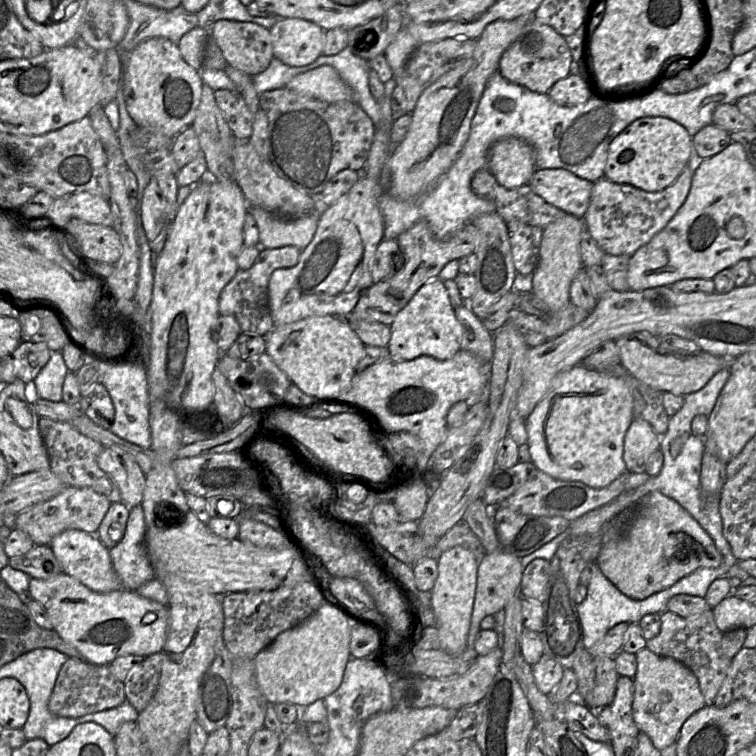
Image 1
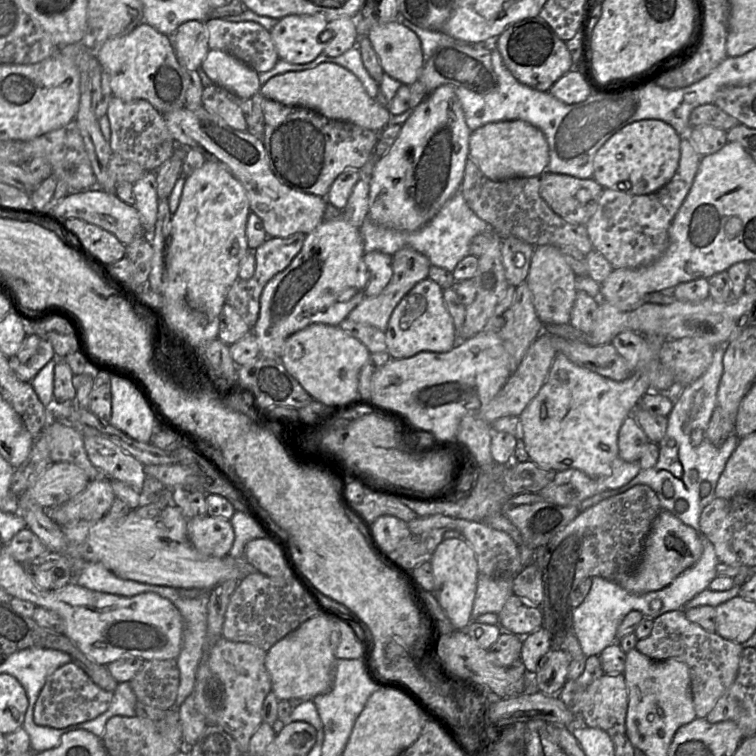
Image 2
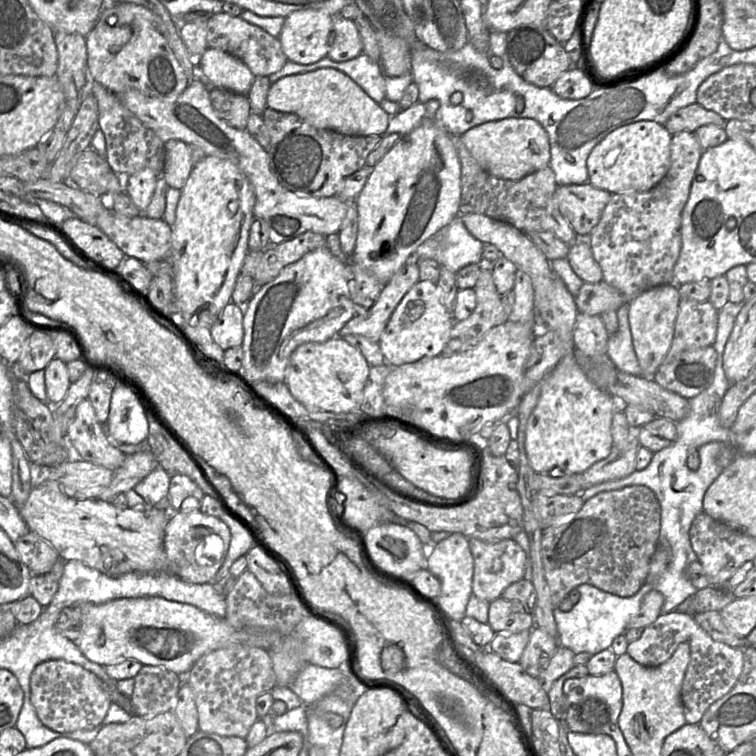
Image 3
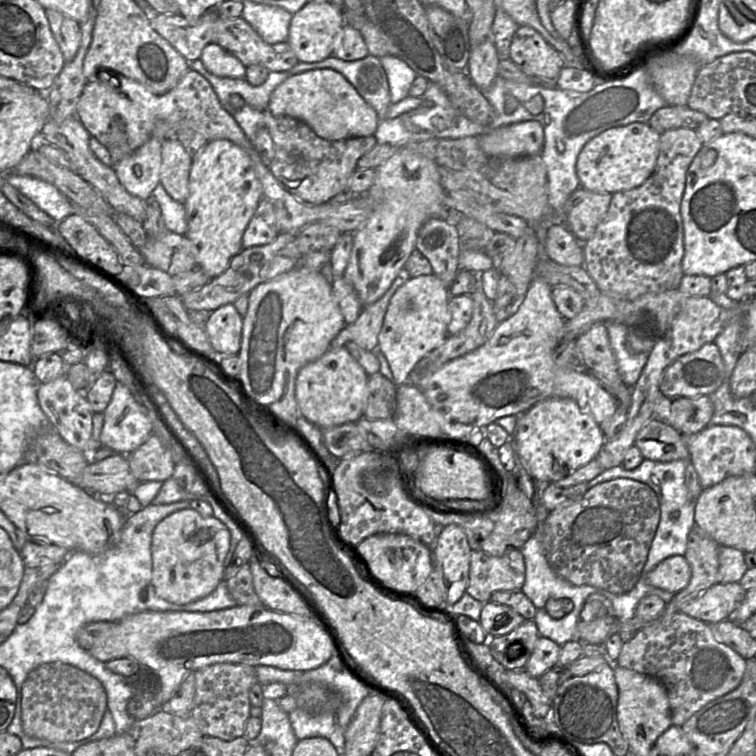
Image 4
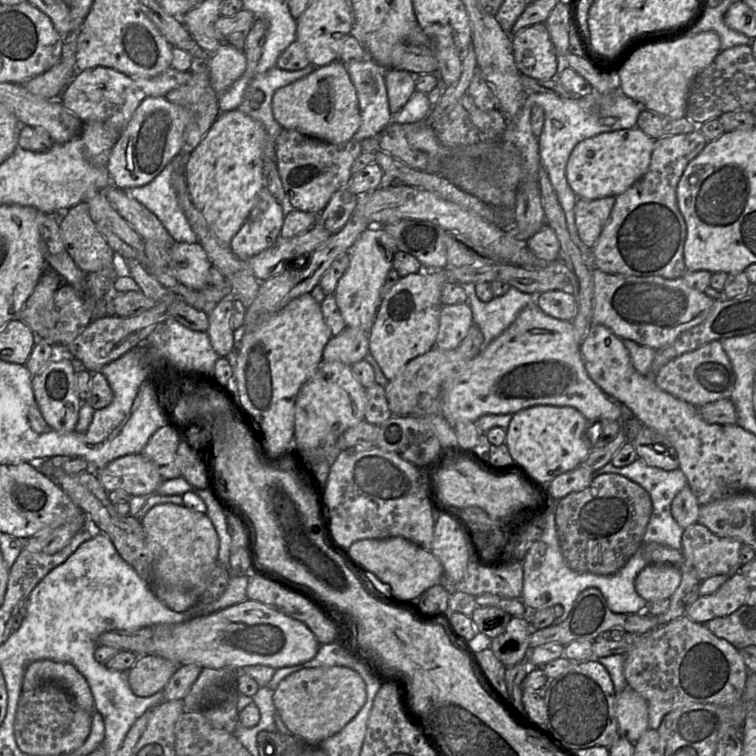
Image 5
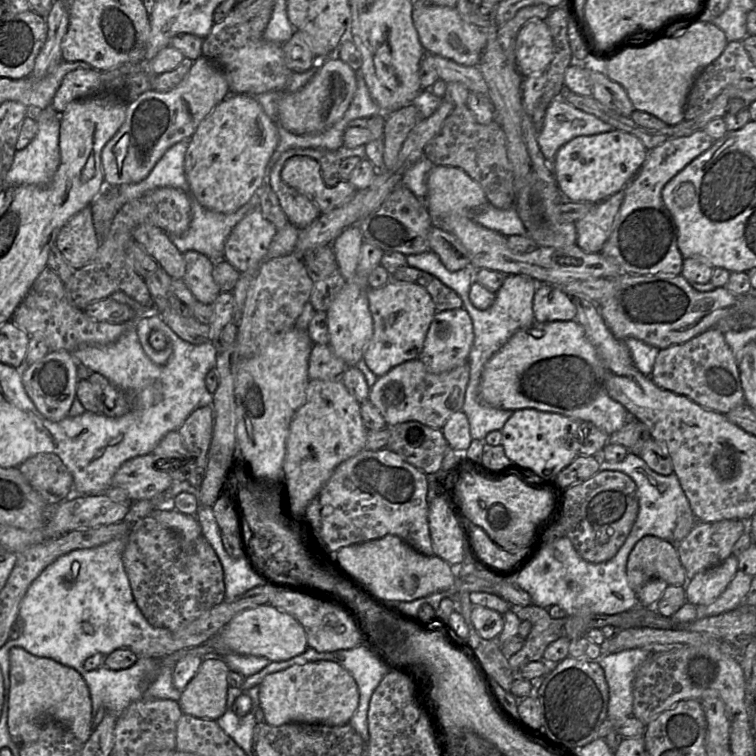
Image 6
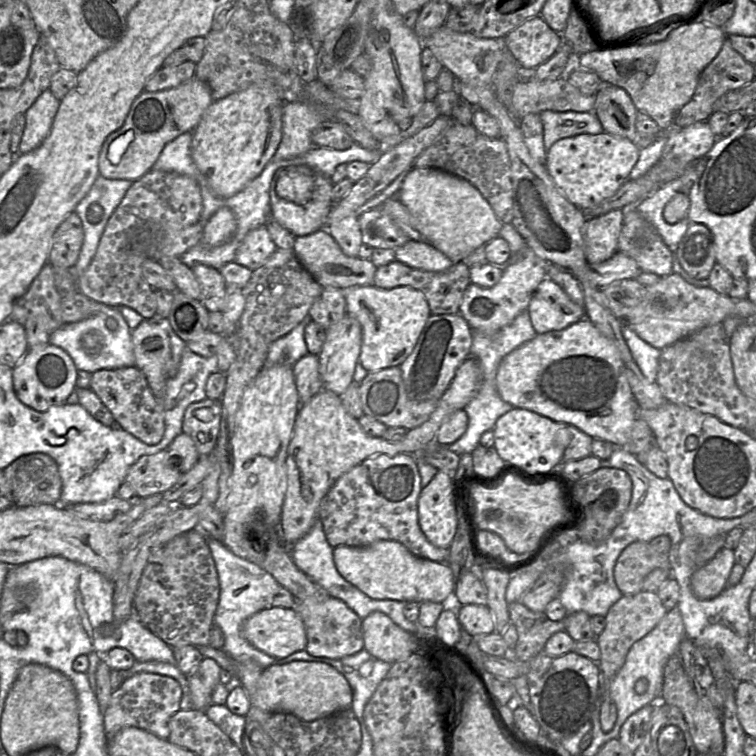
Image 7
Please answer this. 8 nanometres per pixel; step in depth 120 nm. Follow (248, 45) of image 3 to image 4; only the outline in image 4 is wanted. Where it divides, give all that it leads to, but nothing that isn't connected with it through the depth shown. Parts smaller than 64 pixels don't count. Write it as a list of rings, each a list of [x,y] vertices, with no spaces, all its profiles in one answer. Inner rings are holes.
[[[219,17],[212,42],[235,56],[245,66],[261,65],[270,72],[289,71],[299,63],[287,42],[267,44],[241,17]]]

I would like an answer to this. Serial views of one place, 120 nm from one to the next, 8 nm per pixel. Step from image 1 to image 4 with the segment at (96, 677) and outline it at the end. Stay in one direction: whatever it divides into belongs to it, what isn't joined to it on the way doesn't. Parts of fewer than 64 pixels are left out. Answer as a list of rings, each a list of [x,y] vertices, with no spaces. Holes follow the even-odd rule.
[[[62,662],[45,663],[32,670],[22,684],[23,732],[51,742],[76,742],[93,735],[107,710],[102,684],[88,673]]]

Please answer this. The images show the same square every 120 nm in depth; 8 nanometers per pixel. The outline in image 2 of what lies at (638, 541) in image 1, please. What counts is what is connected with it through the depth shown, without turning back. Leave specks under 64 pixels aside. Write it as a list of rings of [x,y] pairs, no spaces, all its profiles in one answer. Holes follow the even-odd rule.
[[[660,510],[646,537],[640,561],[632,572],[622,575],[616,582],[624,590],[637,595],[661,590],[692,567],[700,559],[702,552],[700,533],[684,524],[675,514]]]

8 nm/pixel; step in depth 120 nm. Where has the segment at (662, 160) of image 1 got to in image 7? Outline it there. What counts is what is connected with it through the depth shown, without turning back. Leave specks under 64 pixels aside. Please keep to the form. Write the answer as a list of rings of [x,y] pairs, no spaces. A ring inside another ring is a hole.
[[[579,134],[556,141],[546,152],[545,167],[567,200],[580,210],[589,210],[611,197],[638,161],[640,148],[627,138],[600,134]]]

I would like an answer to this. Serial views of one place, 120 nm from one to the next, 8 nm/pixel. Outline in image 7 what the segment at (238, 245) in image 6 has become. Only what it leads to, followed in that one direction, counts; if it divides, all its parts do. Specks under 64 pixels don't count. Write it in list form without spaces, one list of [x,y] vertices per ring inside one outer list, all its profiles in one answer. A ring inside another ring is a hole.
[[[265,225],[249,231],[238,247],[234,261],[252,271],[264,264],[277,250]]]

